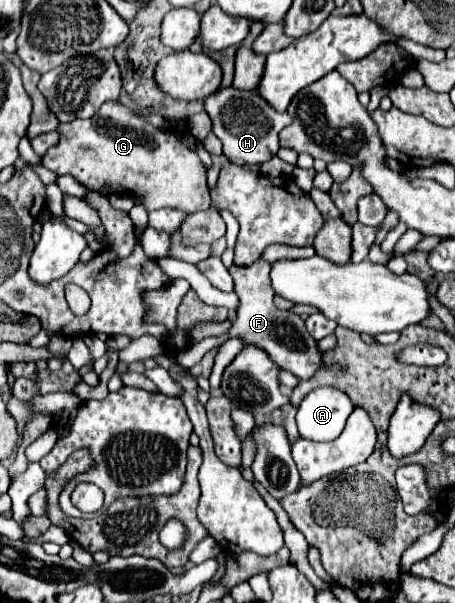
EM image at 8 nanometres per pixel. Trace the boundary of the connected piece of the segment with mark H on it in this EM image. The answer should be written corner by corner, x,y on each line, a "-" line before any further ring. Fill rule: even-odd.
234,87
218,89
214,95
204,99
204,109
212,119
212,133
222,141
222,151
232,165
262,165
270,161
280,149
278,133
290,125
288,113
278,113
268,101
262,101
258,93
242,91

